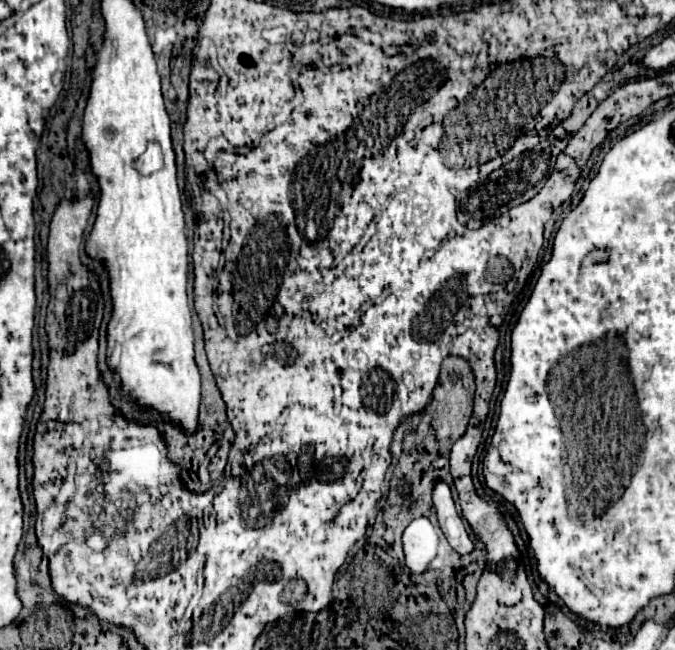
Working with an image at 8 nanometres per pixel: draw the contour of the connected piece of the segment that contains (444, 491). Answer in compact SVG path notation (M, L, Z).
M437 483L435 489L433 489L433 505L437 509L437 517L439 517L439 525L449 541L449 545L465 555L465 553L471 553L475 549L473 541L469 539L469 533L463 525L463 519L459 517L457 509L455 509L455 503L453 503L453 497L451 497L451 489L447 483Z

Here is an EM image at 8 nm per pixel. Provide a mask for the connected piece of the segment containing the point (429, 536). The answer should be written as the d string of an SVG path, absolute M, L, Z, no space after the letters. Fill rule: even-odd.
M427 517L413 519L403 533L403 551L407 567L413 573L423 573L435 559L439 537L433 523Z

